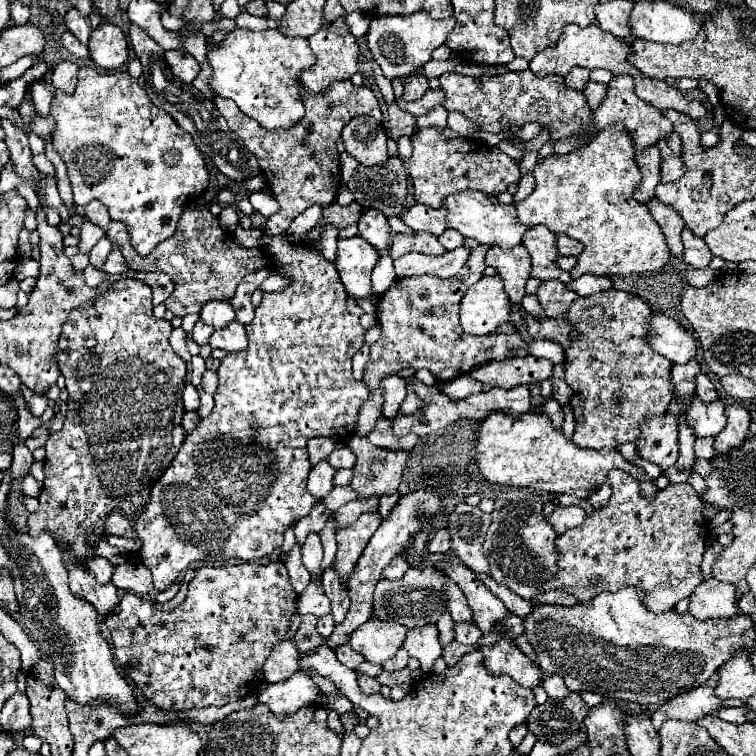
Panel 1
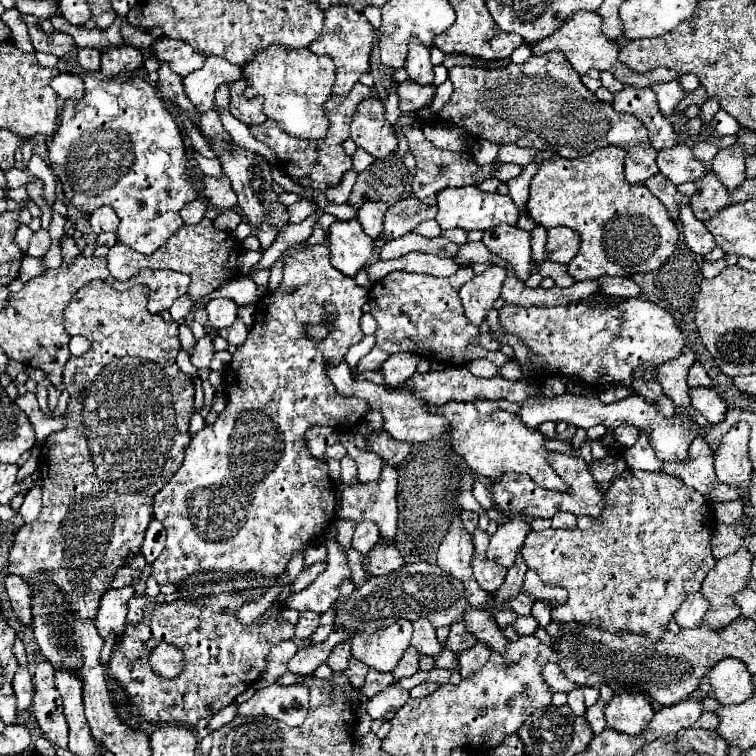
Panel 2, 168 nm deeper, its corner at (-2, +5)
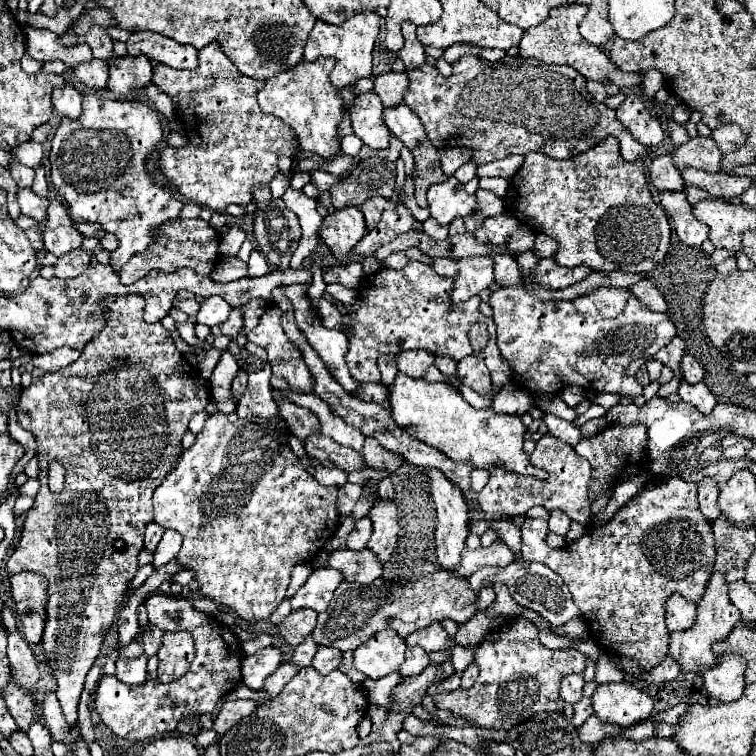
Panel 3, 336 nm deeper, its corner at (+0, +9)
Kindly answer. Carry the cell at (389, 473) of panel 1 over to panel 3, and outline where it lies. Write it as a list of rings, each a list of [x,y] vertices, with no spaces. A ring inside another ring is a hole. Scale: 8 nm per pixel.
[[[380,499],[370,509],[368,517],[374,523],[374,533],[368,541],[368,549],[372,549],[382,563],[386,563],[396,549],[396,535],[400,531],[396,505],[390,499]]]

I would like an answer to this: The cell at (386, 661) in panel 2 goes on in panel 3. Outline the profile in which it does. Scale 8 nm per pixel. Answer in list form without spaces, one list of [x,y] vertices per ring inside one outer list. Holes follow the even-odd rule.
[[[384,629],[354,649],[354,667],[370,679],[382,679],[400,669],[404,653],[404,639],[394,629]]]

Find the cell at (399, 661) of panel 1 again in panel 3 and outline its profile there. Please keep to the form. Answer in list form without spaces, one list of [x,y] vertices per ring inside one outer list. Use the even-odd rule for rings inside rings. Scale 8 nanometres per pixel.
[[[408,647],[406,651],[406,661],[400,667],[400,677],[410,677],[410,675],[420,675],[426,667],[430,665],[428,661],[428,653],[420,647]]]

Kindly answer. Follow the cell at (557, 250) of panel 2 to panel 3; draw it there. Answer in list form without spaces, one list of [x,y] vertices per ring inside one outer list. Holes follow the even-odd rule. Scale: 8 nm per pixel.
[[[538,233],[532,251],[538,257],[554,257],[554,253],[556,253],[556,241],[552,241],[552,237],[548,237],[544,233]]]

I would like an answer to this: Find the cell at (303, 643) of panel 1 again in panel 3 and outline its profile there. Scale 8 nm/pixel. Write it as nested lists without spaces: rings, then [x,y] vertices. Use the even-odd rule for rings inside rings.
[[[298,609],[292,611],[282,623],[280,623],[280,635],[290,645],[300,645],[308,633],[316,627],[316,613],[312,609]]]

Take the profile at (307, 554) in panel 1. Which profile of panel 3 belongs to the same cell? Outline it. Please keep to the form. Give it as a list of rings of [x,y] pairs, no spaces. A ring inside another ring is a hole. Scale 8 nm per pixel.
[[[298,563],[291,572],[290,584],[286,592],[286,598],[290,599],[296,591],[304,585],[309,575],[312,573],[313,567],[310,563]]]

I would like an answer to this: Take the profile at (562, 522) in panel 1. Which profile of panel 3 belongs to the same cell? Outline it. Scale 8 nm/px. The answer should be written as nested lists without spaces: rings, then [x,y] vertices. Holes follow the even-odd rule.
[[[550,511],[550,519],[548,519],[548,529],[552,531],[552,533],[556,533],[556,535],[566,535],[568,533],[568,529],[570,529],[570,517],[568,515],[564,515],[564,513],[560,513],[560,511]]]

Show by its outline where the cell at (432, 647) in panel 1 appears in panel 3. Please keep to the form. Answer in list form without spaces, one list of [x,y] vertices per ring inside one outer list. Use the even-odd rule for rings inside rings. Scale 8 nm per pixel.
[[[432,623],[428,627],[412,631],[406,637],[406,643],[408,645],[418,645],[424,651],[430,653],[430,651],[442,651],[450,643],[450,637],[446,635],[446,631],[444,631],[444,627],[440,623]]]

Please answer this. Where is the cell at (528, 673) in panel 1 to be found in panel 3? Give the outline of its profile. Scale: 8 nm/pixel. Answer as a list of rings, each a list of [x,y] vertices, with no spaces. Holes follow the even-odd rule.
[[[572,673],[564,677],[564,681],[560,681],[560,697],[566,703],[576,703],[582,697],[582,687],[584,687],[584,677]]]

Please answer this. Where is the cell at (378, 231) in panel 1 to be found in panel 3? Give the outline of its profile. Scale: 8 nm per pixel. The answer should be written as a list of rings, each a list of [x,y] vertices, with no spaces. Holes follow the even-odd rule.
[[[372,197],[372,199],[368,199],[368,201],[364,201],[364,205],[360,207],[362,209],[362,213],[364,213],[364,219],[366,219],[366,227],[368,229],[374,229],[376,225],[378,225],[378,221],[380,221],[380,215],[382,215],[382,211],[386,209],[386,199],[384,197]]]

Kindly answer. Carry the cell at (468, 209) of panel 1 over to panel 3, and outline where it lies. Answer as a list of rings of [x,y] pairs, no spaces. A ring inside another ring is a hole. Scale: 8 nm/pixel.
[[[448,177],[428,189],[428,209],[430,215],[440,225],[450,225],[456,217],[468,217],[478,211],[476,195],[468,195],[464,183],[456,177]]]

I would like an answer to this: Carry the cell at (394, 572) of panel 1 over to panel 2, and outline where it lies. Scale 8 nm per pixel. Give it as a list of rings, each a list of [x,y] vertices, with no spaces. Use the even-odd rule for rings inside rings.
[[[376,545],[370,553],[364,555],[364,569],[370,577],[388,575],[388,573],[400,569],[402,565],[404,565],[404,559],[396,547]]]

